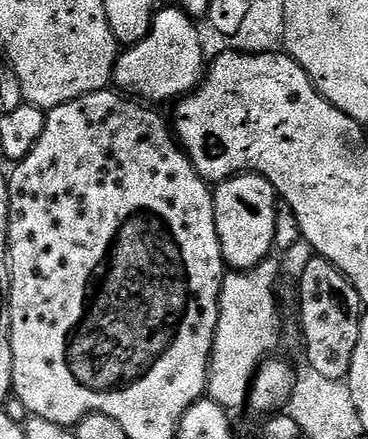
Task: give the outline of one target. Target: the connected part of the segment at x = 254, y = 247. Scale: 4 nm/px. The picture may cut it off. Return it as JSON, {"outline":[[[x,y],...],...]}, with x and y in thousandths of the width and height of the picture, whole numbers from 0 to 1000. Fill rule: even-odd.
{"outline":[[[666,392],[595,412],[584,421],[582,497],[603,560],[611,604],[630,615],[698,610],[742,581],[750,551],[750,487],[755,449],[750,426],[693,392]]]}

